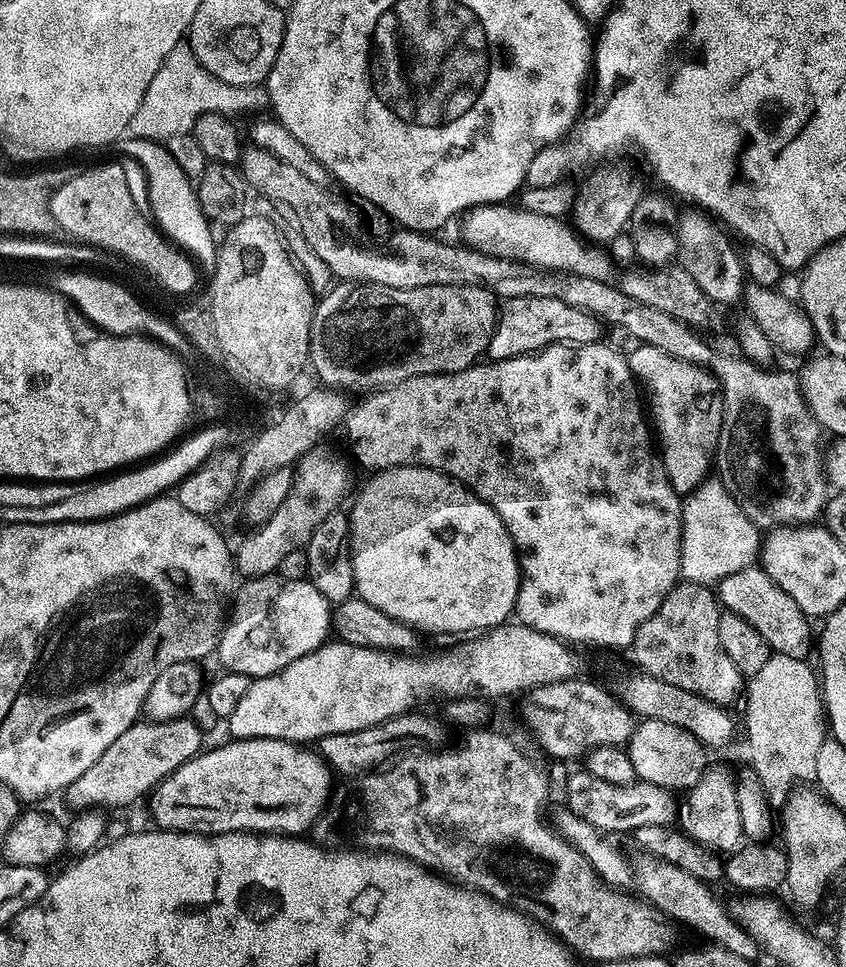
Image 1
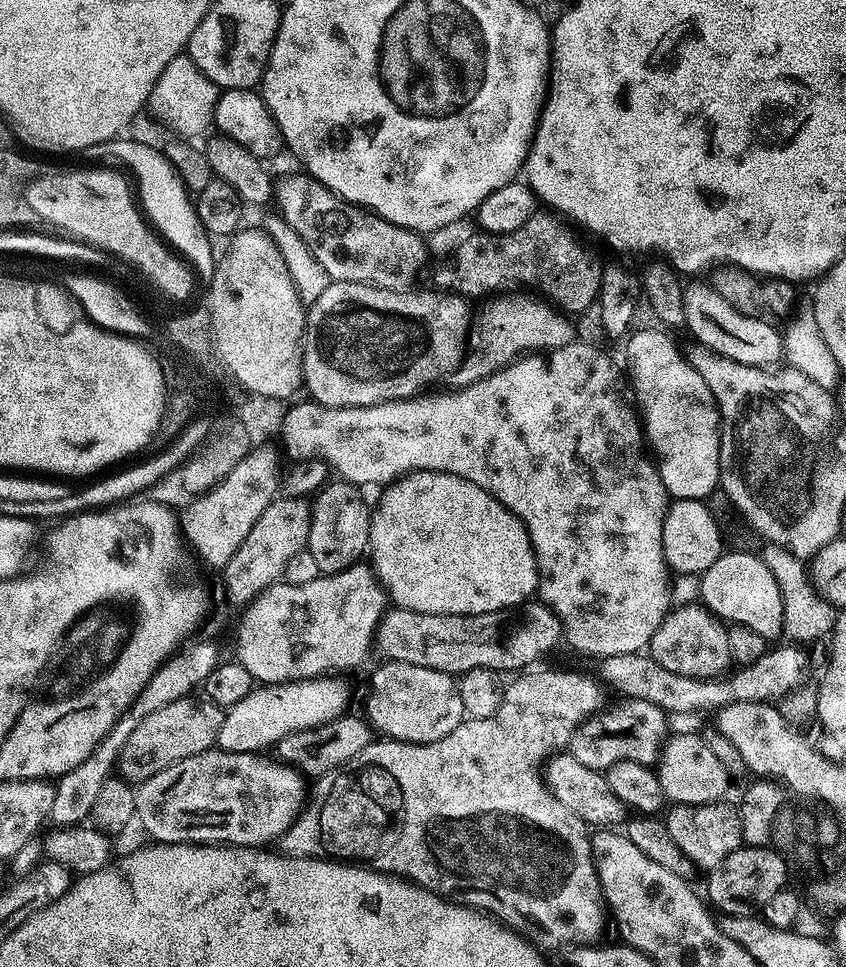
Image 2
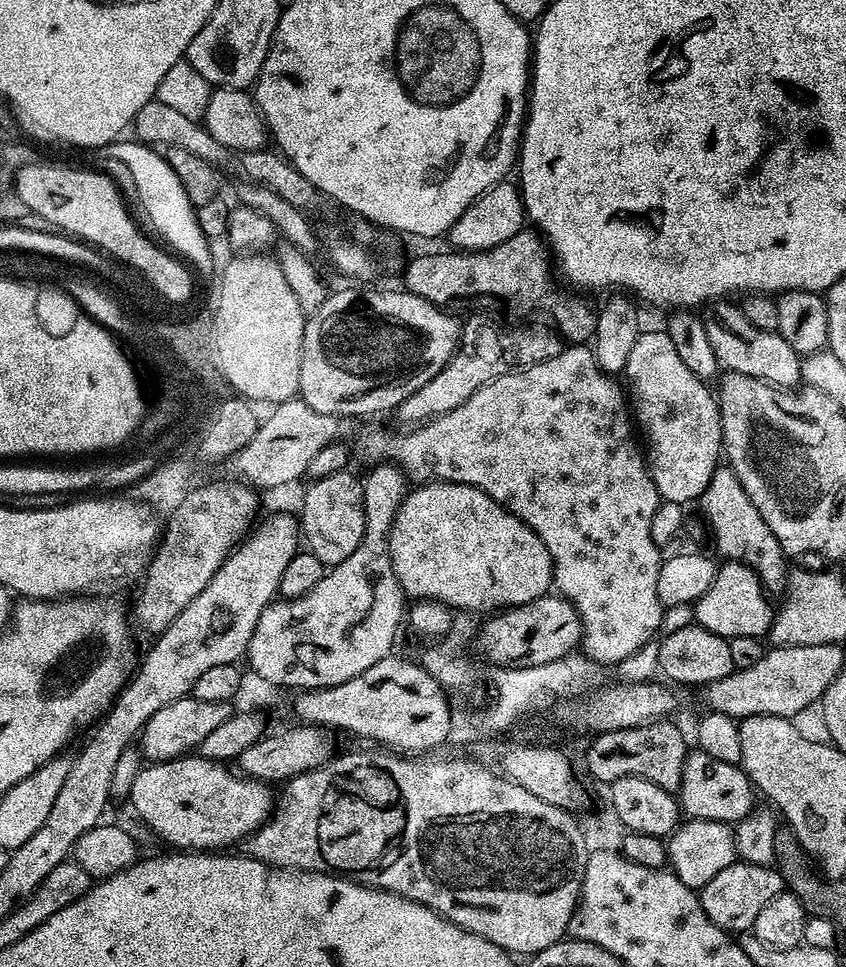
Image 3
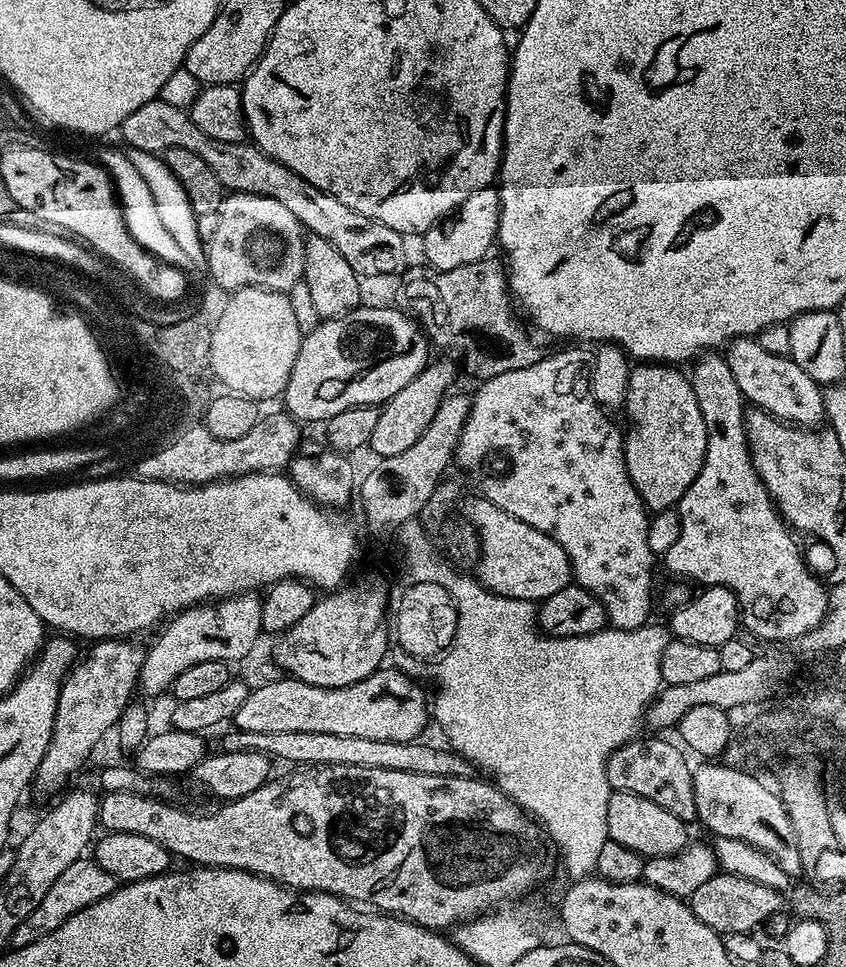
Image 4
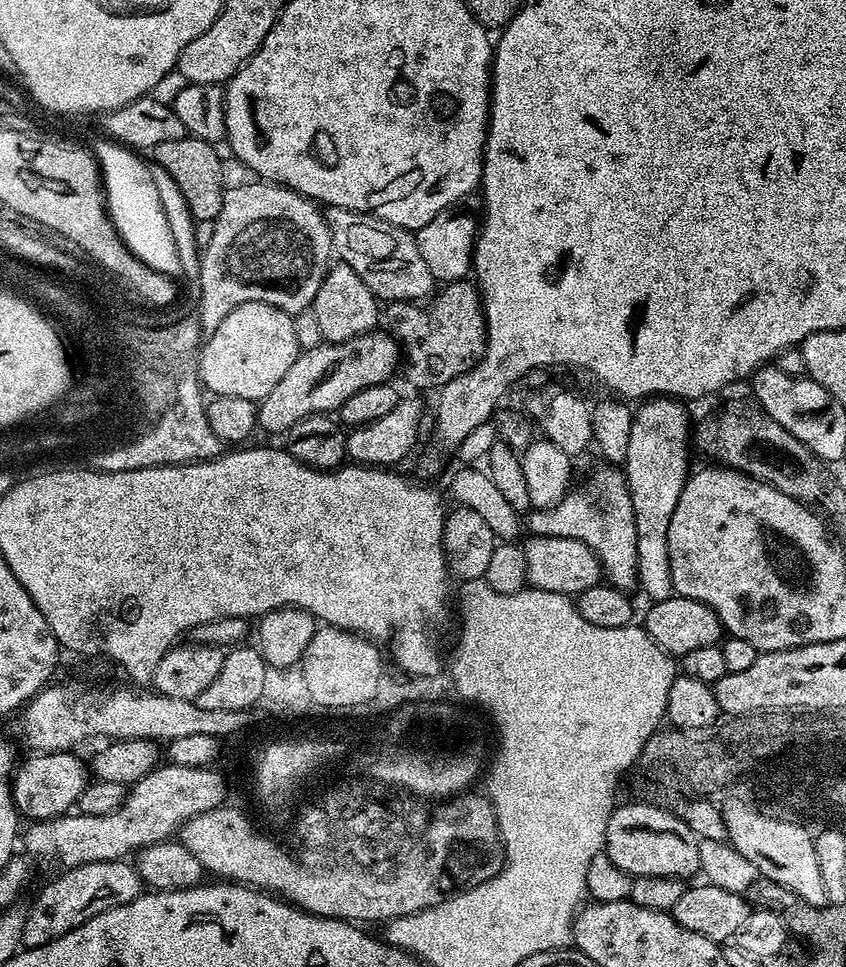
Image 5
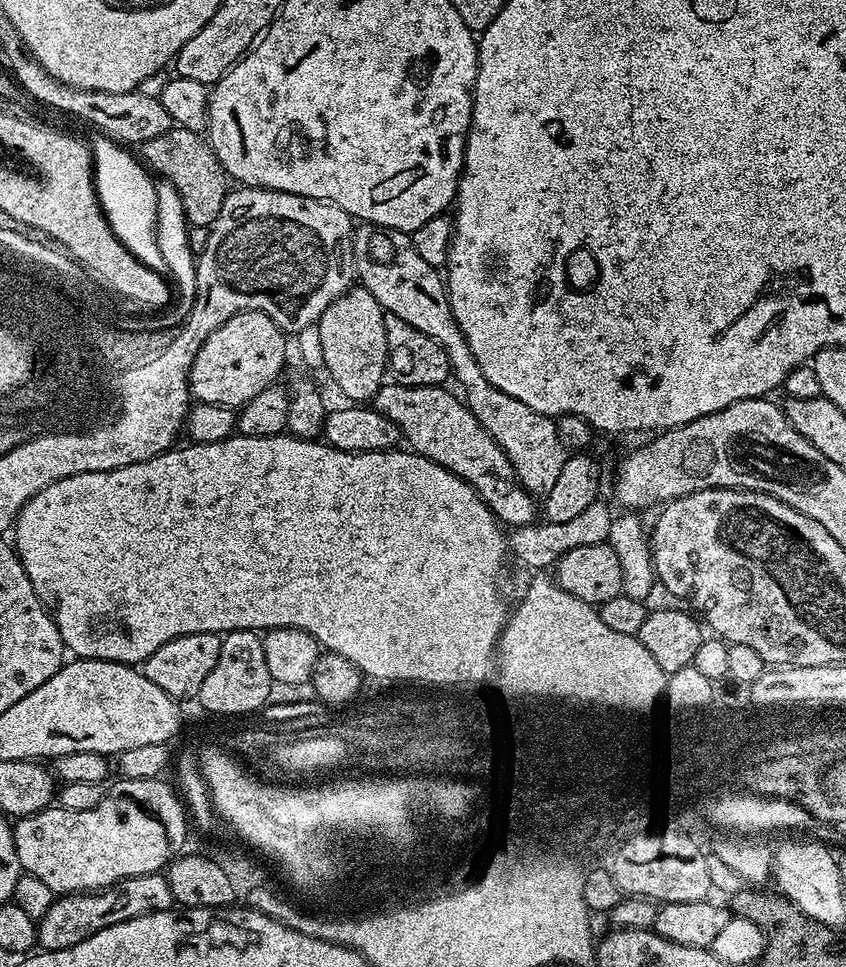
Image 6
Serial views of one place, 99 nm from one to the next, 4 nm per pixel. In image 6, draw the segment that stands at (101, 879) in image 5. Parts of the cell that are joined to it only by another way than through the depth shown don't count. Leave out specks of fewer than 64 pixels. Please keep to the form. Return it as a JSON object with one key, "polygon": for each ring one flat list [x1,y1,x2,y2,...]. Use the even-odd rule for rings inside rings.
{"polygon":[[151,872,145,876,126,878,98,892,77,892,56,898,38,921,36,938,43,951,66,950,66,946,78,946,82,938,90,938,90,934,98,934,98,930,106,926,114,926,118,922,138,918,147,912,166,910,173,907,173,904,167,875]]}

